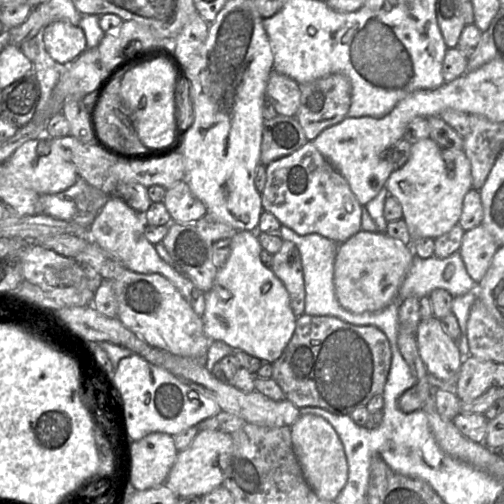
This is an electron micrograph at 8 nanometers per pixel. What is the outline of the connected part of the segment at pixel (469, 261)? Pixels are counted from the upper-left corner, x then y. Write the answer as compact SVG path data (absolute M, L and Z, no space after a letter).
M483 224L464 232L459 252L467 273L476 284L485 276L498 247Z

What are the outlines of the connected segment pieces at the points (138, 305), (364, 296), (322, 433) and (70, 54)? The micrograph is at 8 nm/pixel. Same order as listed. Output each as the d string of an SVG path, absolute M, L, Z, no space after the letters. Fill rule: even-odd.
M128 269L113 282L113 290L118 302L118 318L133 333L140 336L148 345L181 357L205 356L211 344L207 338L202 317L197 315L177 288L160 274L140 274Z
M360 230L339 244L336 253L333 283L339 304L354 314L384 309L395 299L414 257L410 244L404 244L383 232Z
M300 415L291 425L291 439L308 484L320 499L334 501L347 482L348 465L343 444L333 426L320 416Z
M53 21L41 31L45 50L59 67L77 59L86 49L86 37L80 26Z

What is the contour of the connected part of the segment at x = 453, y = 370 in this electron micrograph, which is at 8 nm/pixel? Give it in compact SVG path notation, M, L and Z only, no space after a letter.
M434 316L421 319L414 336L427 372L442 381L455 381L456 385L461 354L457 342L447 334L441 321Z

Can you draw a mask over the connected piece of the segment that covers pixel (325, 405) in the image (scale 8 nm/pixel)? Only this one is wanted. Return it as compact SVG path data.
M302 314L296 319L296 328L292 338L287 344L281 356L272 363L272 378L282 389L285 398L291 401L298 408L306 406L320 407L335 415L349 415L357 408L366 406L370 399L383 393L384 386L391 366L391 349L386 335L377 327L372 325L354 325L332 316L311 316Z

